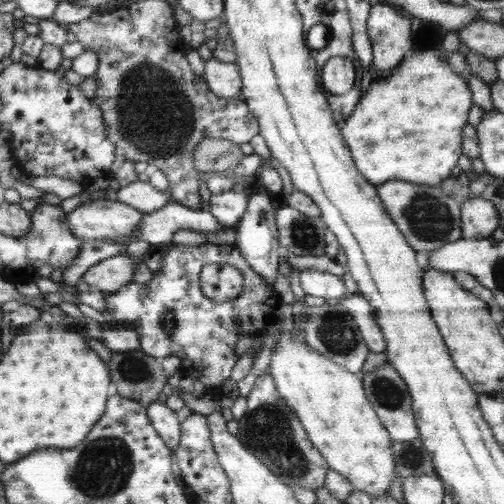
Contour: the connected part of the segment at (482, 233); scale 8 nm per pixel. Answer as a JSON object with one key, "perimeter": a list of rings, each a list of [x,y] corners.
{"perimeter":[[[474,197],[461,205],[461,238],[486,239],[498,228],[500,217],[494,204],[482,197]]]}

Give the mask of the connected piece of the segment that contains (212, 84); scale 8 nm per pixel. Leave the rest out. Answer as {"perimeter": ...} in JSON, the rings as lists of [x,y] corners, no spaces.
{"perimeter":[[[212,56],[206,60],[202,76],[212,93],[230,100],[241,94],[241,76],[236,63],[225,63]]]}

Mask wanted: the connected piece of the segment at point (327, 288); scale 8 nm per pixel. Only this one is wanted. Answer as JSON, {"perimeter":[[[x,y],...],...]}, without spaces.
{"perimeter":[[[314,269],[299,271],[299,283],[306,294],[319,296],[324,300],[337,301],[347,296],[342,277]]]}

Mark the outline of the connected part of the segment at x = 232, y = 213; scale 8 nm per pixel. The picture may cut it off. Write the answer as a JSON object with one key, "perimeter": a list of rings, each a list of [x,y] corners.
{"perimeter":[[[227,190],[210,197],[210,214],[222,226],[235,228],[246,212],[248,193],[242,190]]]}

